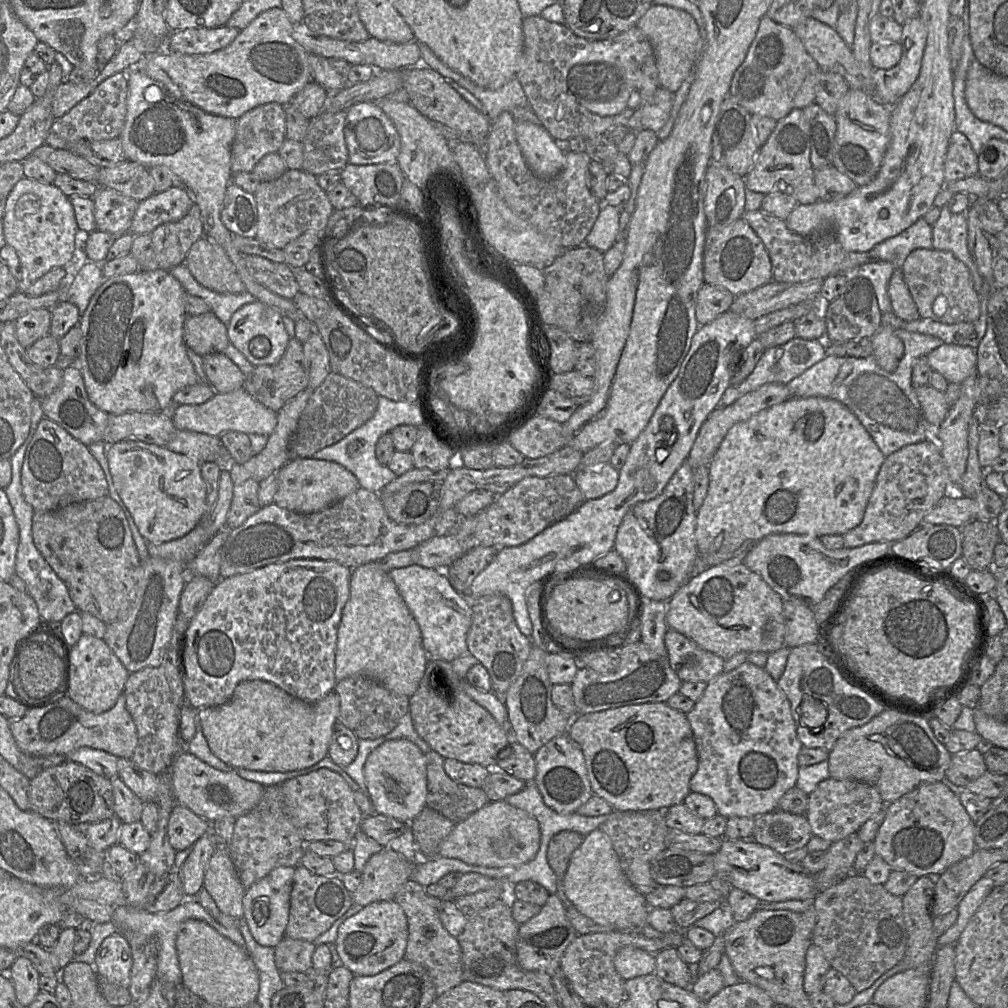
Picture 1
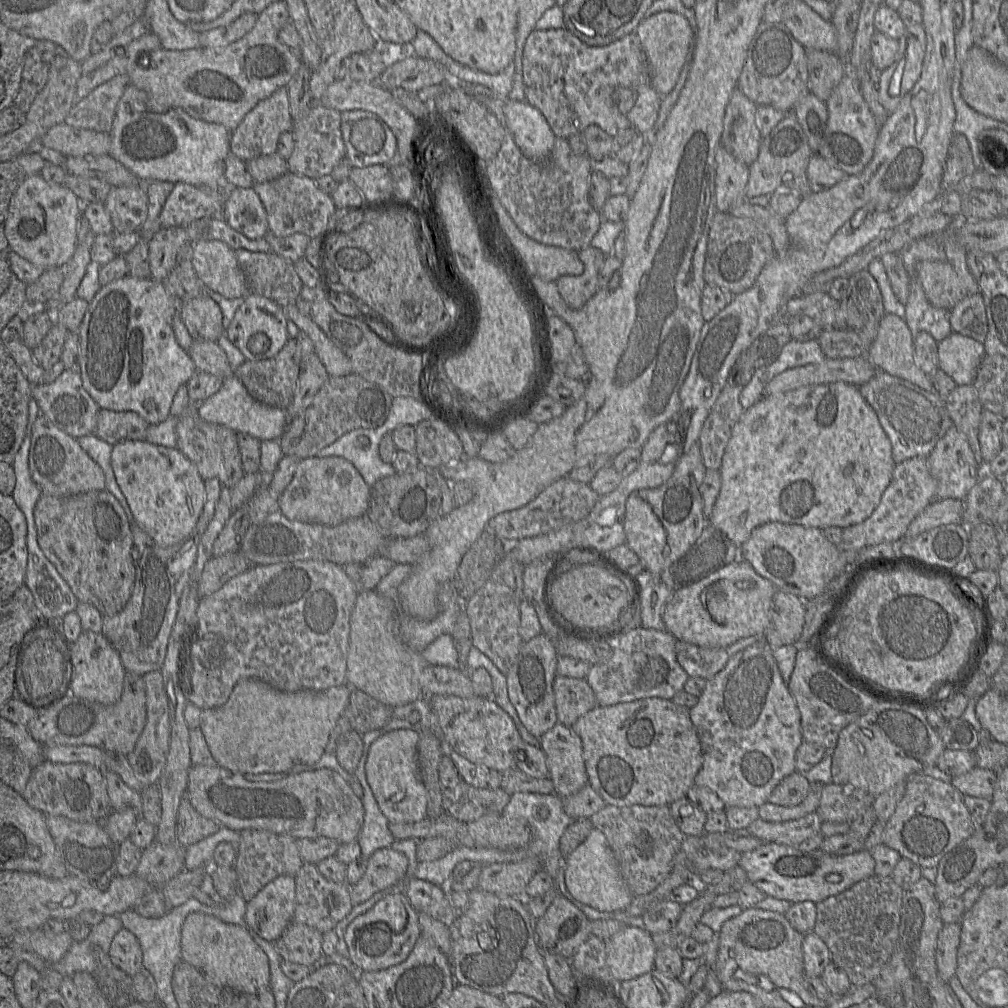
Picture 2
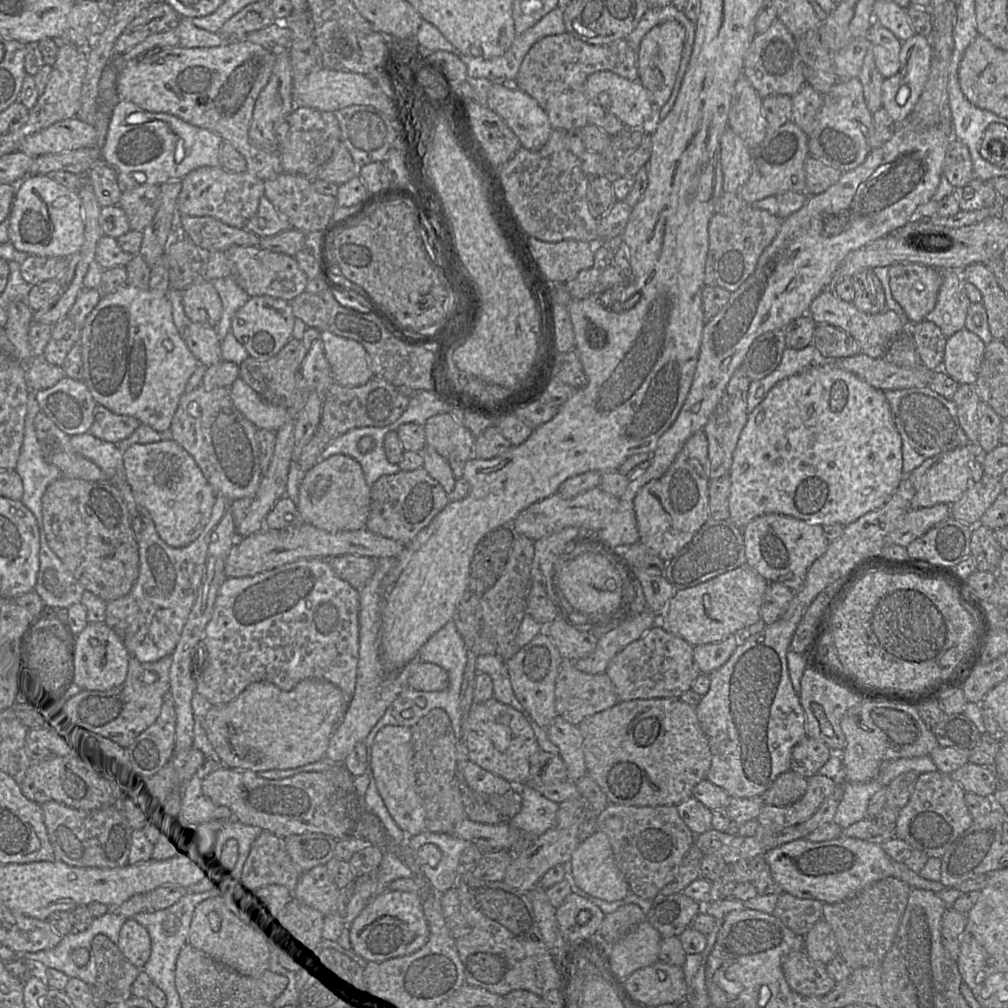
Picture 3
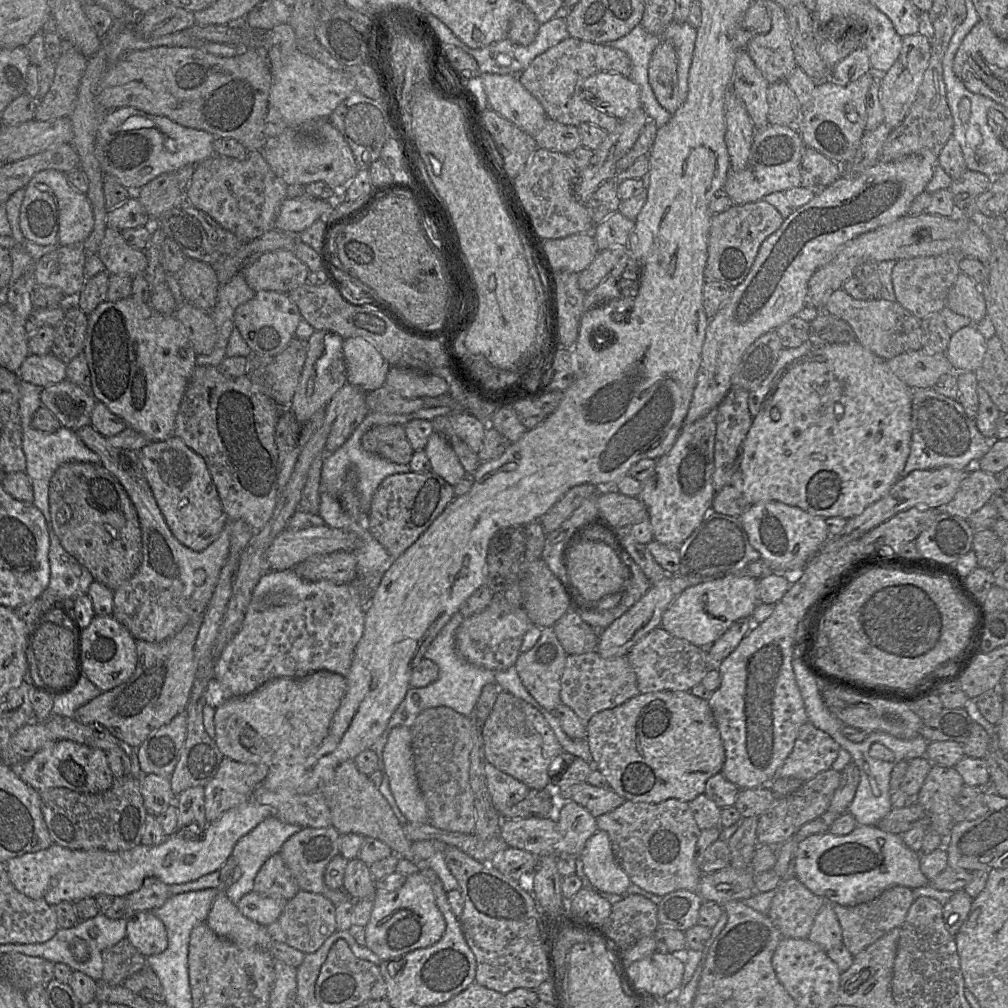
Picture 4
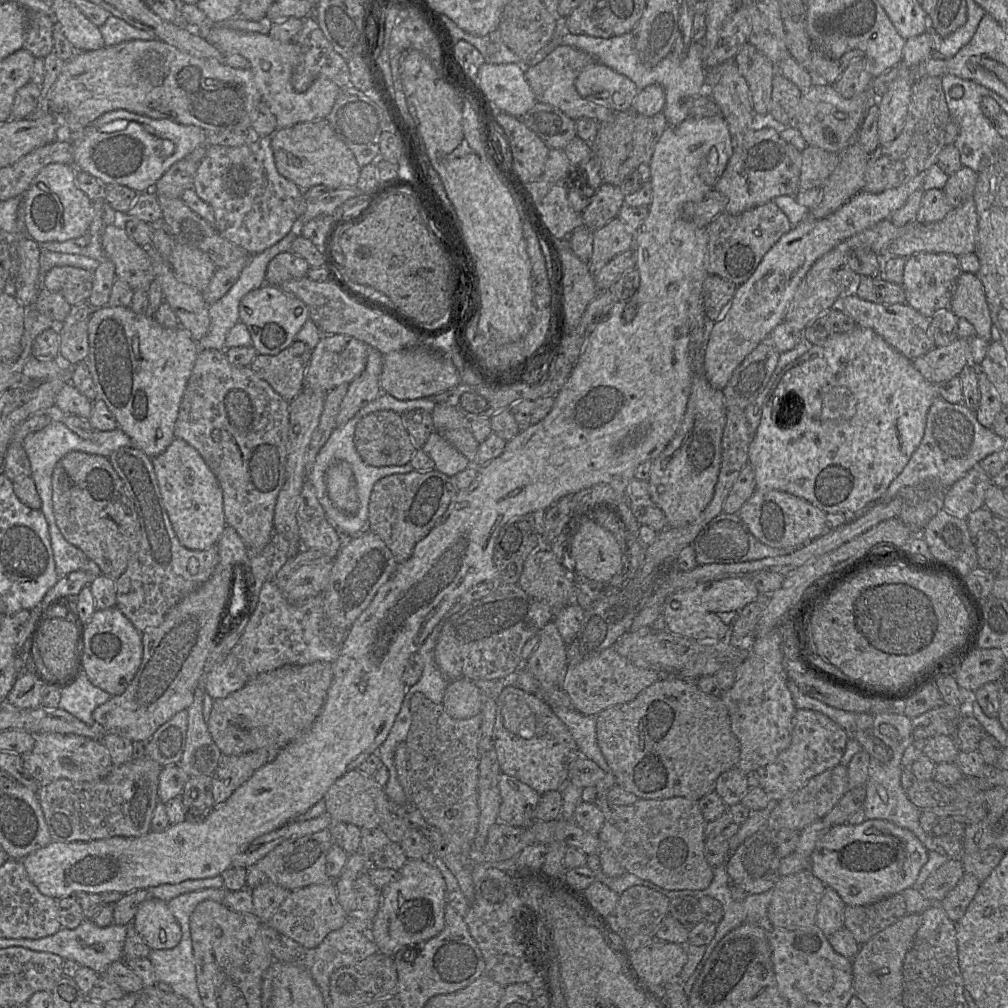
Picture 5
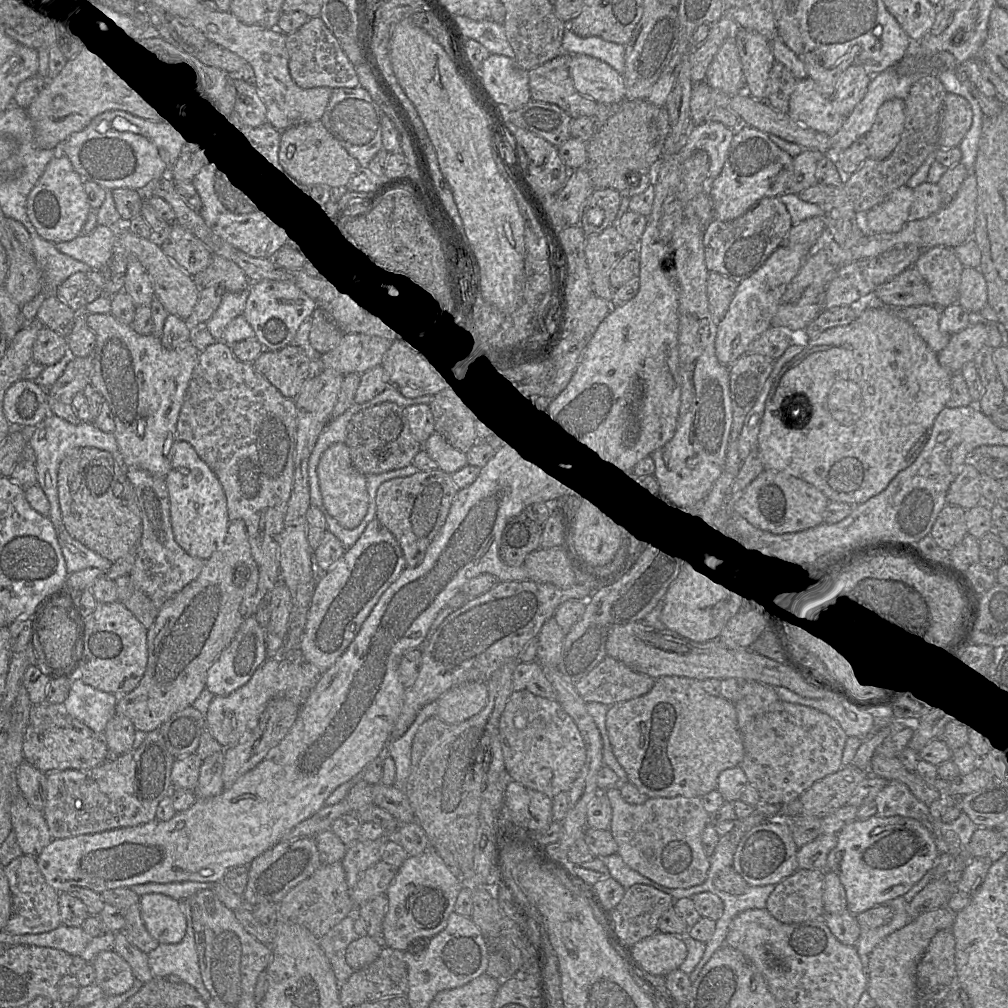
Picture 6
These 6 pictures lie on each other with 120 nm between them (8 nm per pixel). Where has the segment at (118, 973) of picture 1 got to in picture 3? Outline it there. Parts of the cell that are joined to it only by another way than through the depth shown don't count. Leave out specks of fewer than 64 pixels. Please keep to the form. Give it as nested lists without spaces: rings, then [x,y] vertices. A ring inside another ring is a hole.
[[[134,919],[124,922],[116,945],[124,957],[138,969],[143,969],[151,954],[149,933]]]

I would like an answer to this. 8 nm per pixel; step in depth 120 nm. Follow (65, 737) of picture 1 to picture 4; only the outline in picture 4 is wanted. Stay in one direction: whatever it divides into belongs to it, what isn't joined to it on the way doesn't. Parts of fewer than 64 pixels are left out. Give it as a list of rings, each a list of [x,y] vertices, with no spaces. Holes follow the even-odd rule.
[[[203,615],[195,617],[177,634],[162,642],[137,640],[137,664],[134,674],[125,683],[101,693],[78,708],[74,714],[74,719],[81,724],[101,725],[128,748],[138,748],[151,732],[168,724],[176,715],[186,711],[197,674],[195,642],[202,621]]]

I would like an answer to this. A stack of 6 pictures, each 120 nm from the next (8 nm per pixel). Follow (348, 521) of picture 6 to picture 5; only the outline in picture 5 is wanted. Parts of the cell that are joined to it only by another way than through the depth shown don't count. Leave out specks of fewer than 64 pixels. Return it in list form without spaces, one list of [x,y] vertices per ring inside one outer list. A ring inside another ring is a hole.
[[[340,461],[330,466],[326,472],[328,496],[340,511],[355,515],[359,508],[356,483],[349,463]]]

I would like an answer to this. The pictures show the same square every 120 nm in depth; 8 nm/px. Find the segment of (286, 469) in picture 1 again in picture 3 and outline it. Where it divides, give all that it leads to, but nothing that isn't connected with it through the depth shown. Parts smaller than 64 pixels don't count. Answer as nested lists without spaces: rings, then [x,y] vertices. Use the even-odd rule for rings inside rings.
[[[336,454],[318,461],[305,473],[299,485],[296,507],[303,523],[327,532],[366,529],[370,511],[370,488],[360,464],[349,456]]]

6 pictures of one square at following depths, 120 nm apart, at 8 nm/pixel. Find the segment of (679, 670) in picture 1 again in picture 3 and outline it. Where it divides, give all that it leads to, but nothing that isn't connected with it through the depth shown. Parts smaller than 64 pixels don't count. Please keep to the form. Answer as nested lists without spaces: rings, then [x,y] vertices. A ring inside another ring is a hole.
[[[736,635],[717,643],[695,646],[693,658],[701,674],[711,674],[724,665],[739,645]]]

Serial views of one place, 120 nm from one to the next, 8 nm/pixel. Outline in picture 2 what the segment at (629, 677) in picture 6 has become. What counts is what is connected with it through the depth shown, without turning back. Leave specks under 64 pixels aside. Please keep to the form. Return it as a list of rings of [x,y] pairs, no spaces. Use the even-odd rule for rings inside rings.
[[[556,676],[553,685],[558,722],[572,727],[579,718],[598,707],[586,679]]]

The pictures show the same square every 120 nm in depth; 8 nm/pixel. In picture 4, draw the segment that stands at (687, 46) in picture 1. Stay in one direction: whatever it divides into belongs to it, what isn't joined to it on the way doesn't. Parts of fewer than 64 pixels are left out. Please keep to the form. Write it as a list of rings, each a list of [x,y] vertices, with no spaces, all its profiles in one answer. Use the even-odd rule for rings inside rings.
[[[662,42],[653,51],[648,80],[659,104],[670,114],[682,105],[678,92],[677,55],[672,42]]]

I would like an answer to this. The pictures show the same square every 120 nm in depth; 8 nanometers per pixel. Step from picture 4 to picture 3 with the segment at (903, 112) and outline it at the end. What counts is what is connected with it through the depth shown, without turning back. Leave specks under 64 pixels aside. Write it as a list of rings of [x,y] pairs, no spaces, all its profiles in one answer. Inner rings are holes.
[[[915,33],[909,39],[901,42],[899,70],[895,75],[885,78],[881,88],[882,107],[886,109],[895,123],[904,121],[918,102],[929,75],[932,57],[930,38]]]

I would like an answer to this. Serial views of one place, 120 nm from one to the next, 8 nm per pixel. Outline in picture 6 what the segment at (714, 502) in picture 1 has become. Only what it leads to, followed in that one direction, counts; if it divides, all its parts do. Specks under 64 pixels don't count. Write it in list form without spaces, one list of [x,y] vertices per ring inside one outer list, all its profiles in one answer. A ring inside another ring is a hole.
[[[861,305],[856,319],[850,324],[827,329],[816,339],[806,341],[805,348],[784,365],[772,382],[757,440],[765,470],[785,472],[802,479],[820,490],[830,502],[846,503],[852,507],[867,502],[885,490],[892,479],[913,464],[919,456],[929,439],[934,420],[950,398],[952,374],[939,363],[937,353],[914,327],[891,308],[883,305]]]

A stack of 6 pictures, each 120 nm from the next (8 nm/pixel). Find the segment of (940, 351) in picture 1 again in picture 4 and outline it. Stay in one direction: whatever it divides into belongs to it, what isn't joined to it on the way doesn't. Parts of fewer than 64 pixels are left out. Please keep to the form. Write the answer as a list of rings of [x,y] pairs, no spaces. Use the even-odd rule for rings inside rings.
[[[969,325],[951,335],[945,353],[955,372],[975,372],[986,350],[987,340],[974,325]]]

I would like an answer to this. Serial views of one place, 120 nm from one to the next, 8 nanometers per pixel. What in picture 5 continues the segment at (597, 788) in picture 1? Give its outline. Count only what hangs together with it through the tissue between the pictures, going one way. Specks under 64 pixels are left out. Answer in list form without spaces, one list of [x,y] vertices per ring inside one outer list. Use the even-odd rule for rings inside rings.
[[[661,677],[633,700],[601,711],[597,715],[596,734],[615,783],[639,799],[685,797],[698,800],[713,791],[718,775],[737,766],[740,757],[739,744],[721,697],[705,694],[696,685],[696,680],[681,677]]]

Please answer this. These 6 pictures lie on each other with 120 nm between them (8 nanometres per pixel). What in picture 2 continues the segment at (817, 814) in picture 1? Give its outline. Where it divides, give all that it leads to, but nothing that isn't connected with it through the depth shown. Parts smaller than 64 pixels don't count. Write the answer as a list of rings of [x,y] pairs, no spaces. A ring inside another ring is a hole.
[[[833,782],[822,789],[816,810],[823,822],[851,823],[865,809],[873,805],[875,797],[851,784]]]

